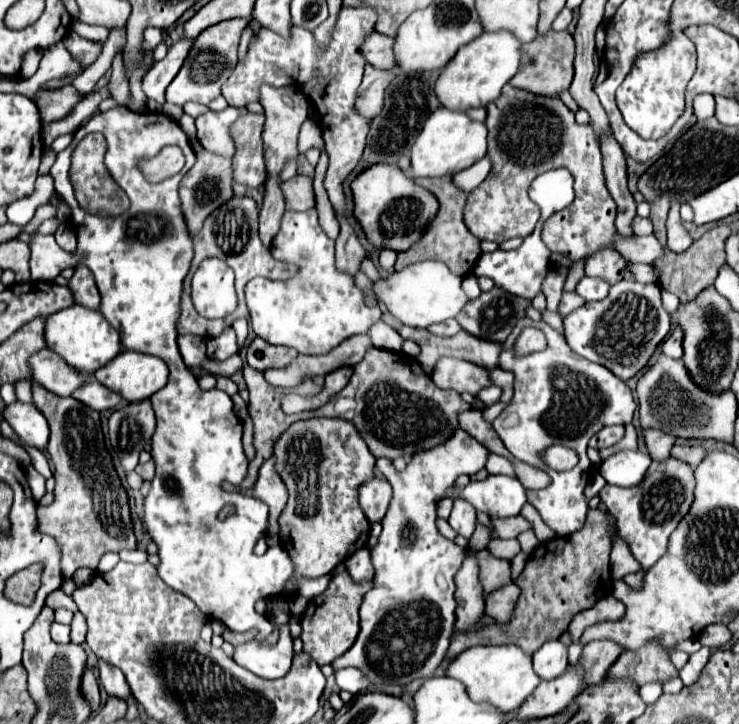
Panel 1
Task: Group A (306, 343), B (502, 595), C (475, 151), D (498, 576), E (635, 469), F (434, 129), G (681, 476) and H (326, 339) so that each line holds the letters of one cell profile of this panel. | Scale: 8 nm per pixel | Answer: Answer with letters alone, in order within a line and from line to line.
A H
B
C F
D
E
G

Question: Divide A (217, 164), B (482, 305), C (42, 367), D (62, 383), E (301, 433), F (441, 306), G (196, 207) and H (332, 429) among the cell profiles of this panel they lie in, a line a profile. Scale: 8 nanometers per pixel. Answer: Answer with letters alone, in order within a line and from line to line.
A G
B
C D
E H
F

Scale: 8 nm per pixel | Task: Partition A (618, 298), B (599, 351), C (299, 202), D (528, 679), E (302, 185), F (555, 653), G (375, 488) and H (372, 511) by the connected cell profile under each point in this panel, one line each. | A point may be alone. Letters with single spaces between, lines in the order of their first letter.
A B
C E
D
F
G H

